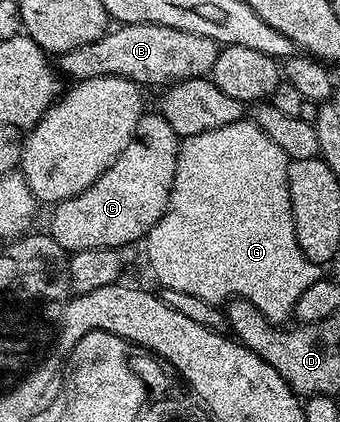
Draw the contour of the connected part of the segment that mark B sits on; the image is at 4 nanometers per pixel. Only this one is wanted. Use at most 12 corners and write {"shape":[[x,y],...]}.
{"shape":[[117,24],[59,54],[72,83],[126,77],[167,87],[208,77],[214,39]]}

